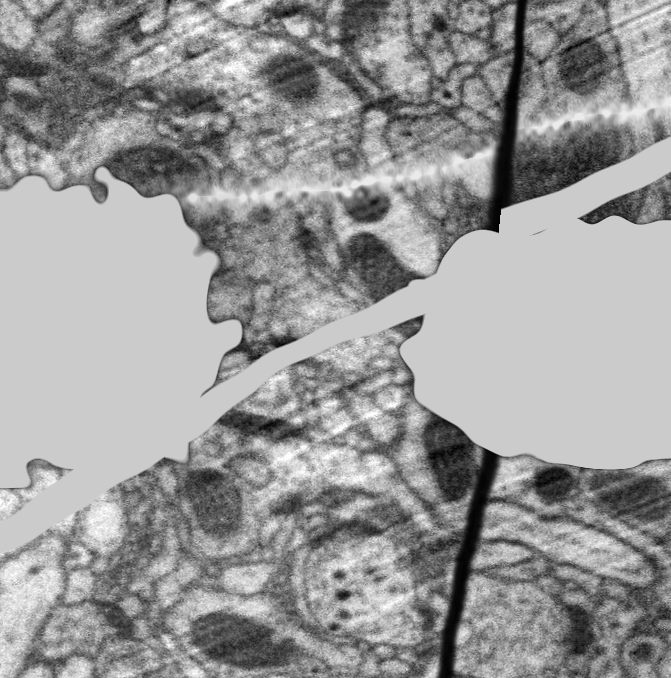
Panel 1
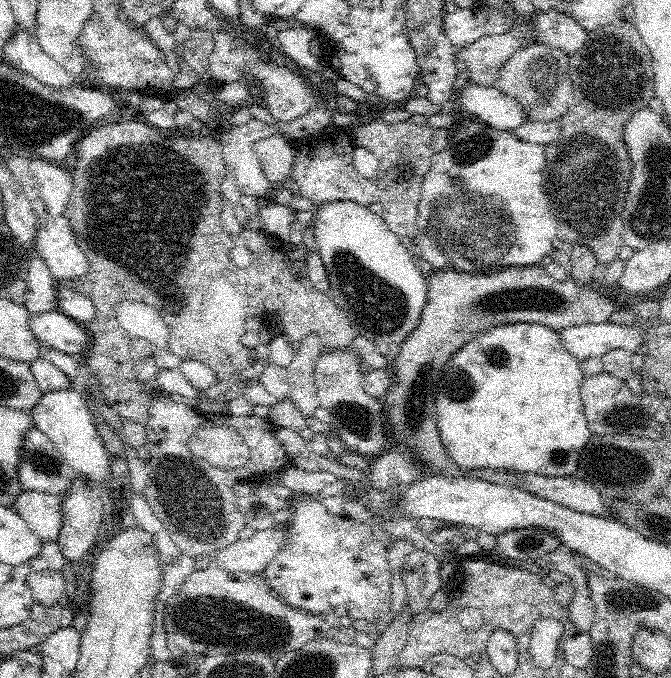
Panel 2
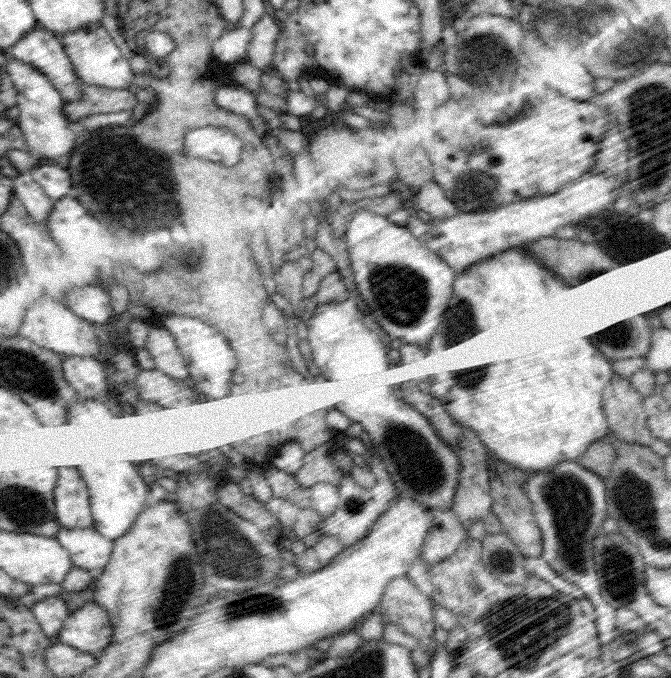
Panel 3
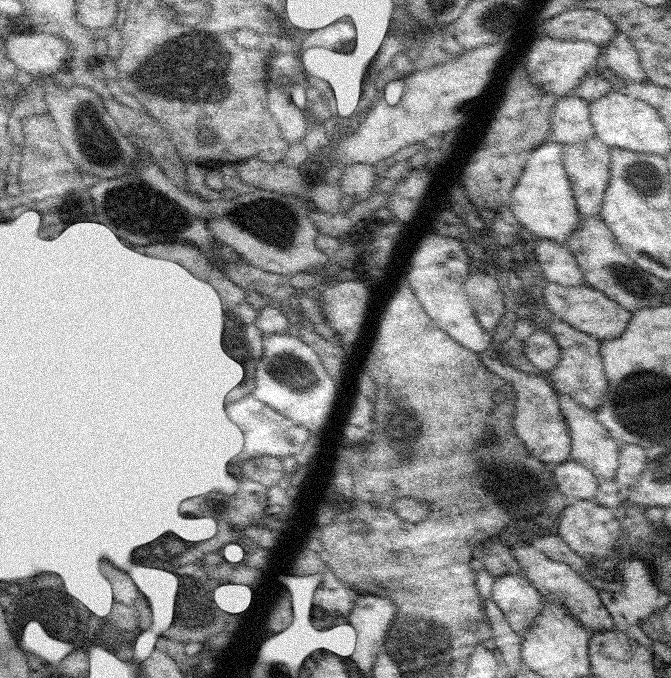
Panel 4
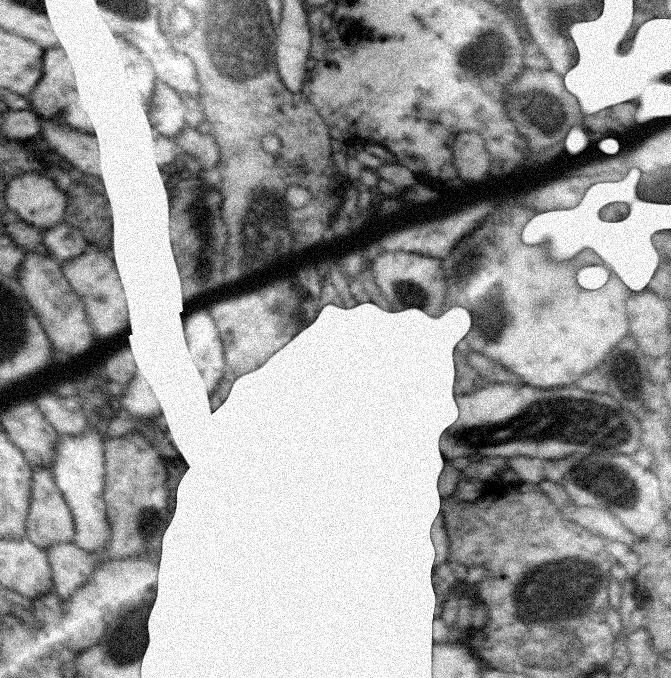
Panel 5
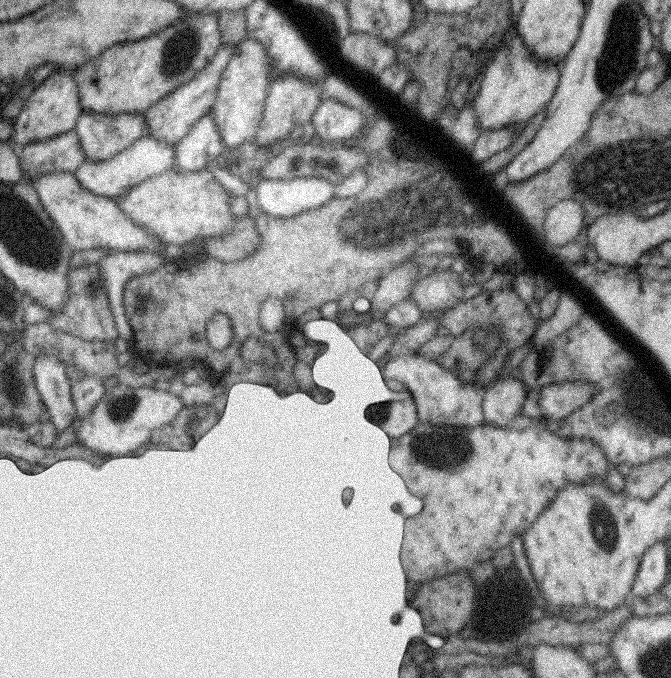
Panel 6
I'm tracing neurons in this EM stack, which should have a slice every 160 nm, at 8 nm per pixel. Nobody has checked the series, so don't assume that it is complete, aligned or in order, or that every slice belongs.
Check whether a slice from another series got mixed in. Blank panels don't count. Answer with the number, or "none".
none

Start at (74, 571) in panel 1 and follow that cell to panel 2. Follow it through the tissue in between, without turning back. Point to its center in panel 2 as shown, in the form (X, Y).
(48, 587)

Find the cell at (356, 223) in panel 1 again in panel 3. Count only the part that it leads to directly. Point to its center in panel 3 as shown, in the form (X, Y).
(403, 285)

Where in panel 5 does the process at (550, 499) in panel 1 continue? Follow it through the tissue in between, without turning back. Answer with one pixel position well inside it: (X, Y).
(548, 287)

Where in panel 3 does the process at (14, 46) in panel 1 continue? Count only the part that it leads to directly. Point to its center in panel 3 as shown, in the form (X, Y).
(50, 136)

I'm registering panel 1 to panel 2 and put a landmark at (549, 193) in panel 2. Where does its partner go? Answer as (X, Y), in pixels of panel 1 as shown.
(527, 175)

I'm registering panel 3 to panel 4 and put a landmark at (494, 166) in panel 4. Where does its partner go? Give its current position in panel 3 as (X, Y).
(168, 522)

